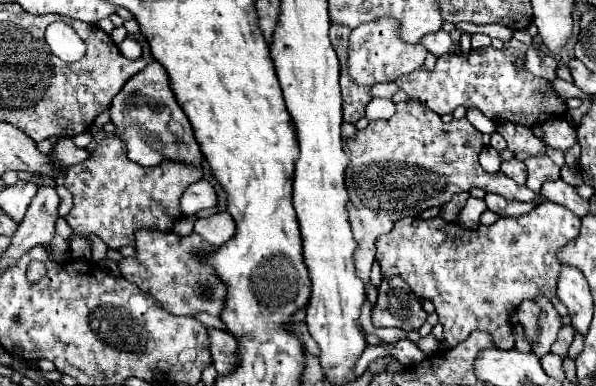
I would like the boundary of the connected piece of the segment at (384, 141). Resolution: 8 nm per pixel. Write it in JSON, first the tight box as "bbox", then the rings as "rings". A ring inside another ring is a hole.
{"bbox":[343,99,547,287],"rings":[[[415,99],[407,103],[397,103],[397,113],[391,119],[371,121],[363,131],[357,133],[357,137],[343,139],[343,143],[345,143],[343,149],[351,159],[345,173],[345,183],[351,197],[351,225],[353,225],[355,237],[359,239],[359,253],[357,253],[355,265],[359,267],[359,277],[363,277],[365,287],[369,283],[369,271],[375,259],[377,237],[389,233],[393,225],[403,217],[417,217],[425,209],[441,207],[447,201],[451,201],[451,195],[469,191],[471,187],[479,187],[487,193],[497,193],[497,195],[503,195],[505,199],[515,199],[515,201],[529,201],[529,203],[547,201],[543,195],[533,193],[525,185],[517,185],[511,177],[507,177],[501,171],[487,173],[481,169],[477,161],[483,149],[481,133],[467,119],[453,119],[451,123],[443,123],[437,113],[431,113],[423,103]]]}

